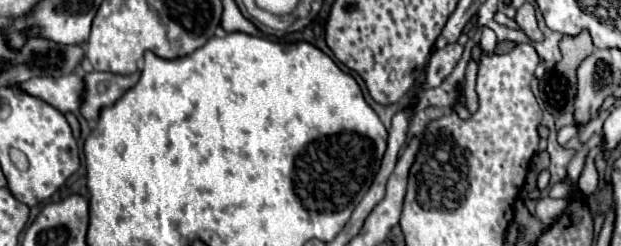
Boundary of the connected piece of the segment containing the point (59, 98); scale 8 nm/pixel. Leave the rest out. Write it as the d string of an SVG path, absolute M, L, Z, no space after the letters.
M75 74L69 76L45 76L45 78L31 78L29 82L17 84L19 90L23 90L29 96L41 98L53 108L61 112L77 112L81 104L81 86L83 80Z

